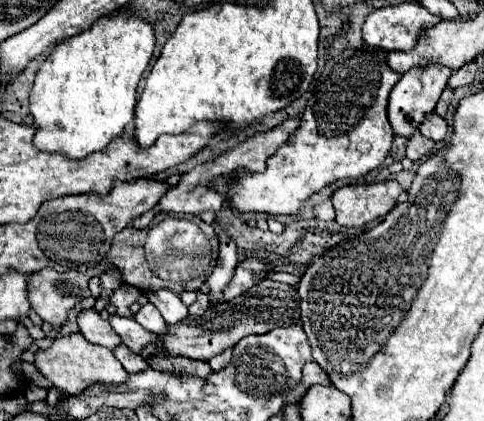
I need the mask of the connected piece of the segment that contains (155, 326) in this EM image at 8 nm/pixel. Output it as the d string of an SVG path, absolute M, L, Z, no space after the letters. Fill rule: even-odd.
M145 303L137 313L135 313L135 321L145 327L147 331L151 333L165 333L167 331L167 323L165 319L161 319L161 313L151 305L151 303Z

